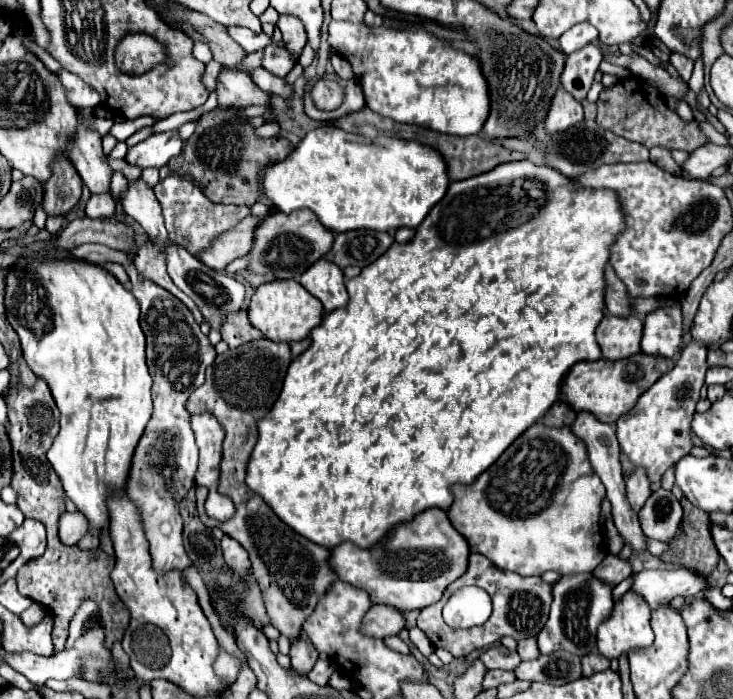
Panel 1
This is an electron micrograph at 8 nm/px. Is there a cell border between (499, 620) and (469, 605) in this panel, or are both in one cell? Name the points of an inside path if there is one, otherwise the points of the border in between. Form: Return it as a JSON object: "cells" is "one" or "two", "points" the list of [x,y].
{"cells":"two","points":[[470,628],[471,626],[483,625],[490,618],[490,615],[493,611],[493,603],[488,593]]}

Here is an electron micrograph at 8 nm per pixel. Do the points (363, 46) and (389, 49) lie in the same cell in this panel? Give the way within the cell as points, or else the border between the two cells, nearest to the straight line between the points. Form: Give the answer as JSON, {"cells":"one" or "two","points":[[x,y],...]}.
{"cells":"one","points":[[375,43]]}

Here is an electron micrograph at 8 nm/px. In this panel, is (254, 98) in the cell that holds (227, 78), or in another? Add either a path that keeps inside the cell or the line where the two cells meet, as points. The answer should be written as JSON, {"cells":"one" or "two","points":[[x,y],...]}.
{"cells":"one","points":[[241,89]]}

